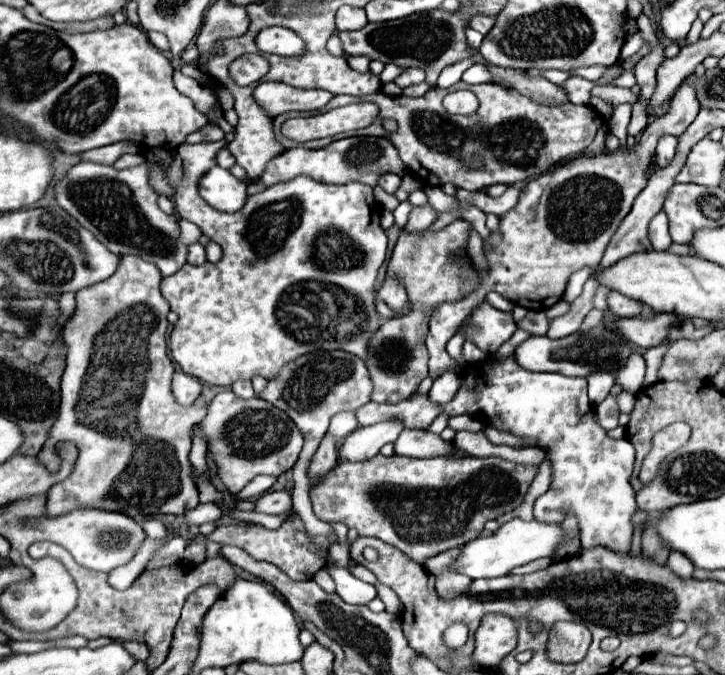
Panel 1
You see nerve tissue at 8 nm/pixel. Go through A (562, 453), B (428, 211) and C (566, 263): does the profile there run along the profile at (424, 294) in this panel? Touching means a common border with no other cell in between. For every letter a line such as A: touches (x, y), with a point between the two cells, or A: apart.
A: touches (391, 403)
B: touches (414, 231)
C: touches (434, 312)

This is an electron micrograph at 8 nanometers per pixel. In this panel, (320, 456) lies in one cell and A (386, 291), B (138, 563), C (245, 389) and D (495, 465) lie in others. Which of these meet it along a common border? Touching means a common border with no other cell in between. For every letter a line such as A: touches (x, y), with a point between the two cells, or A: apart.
A: apart
B: apart
C: apart
D: touches (332, 468)

